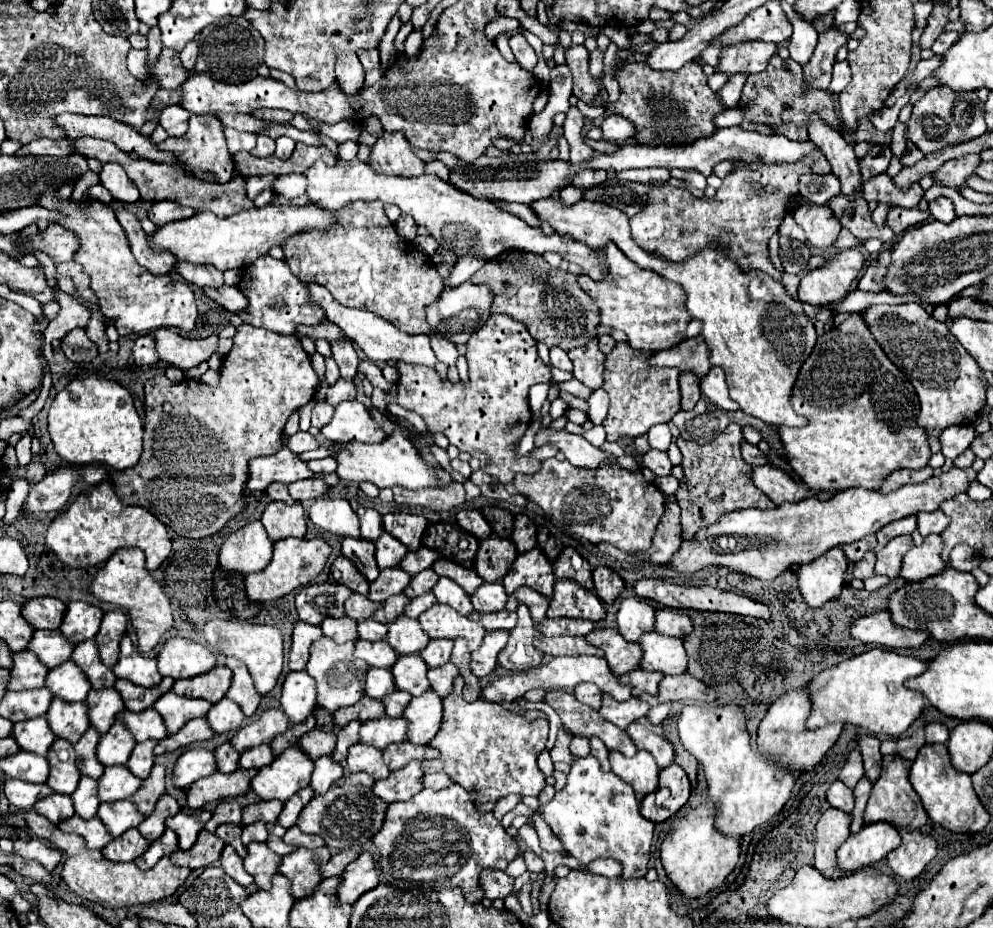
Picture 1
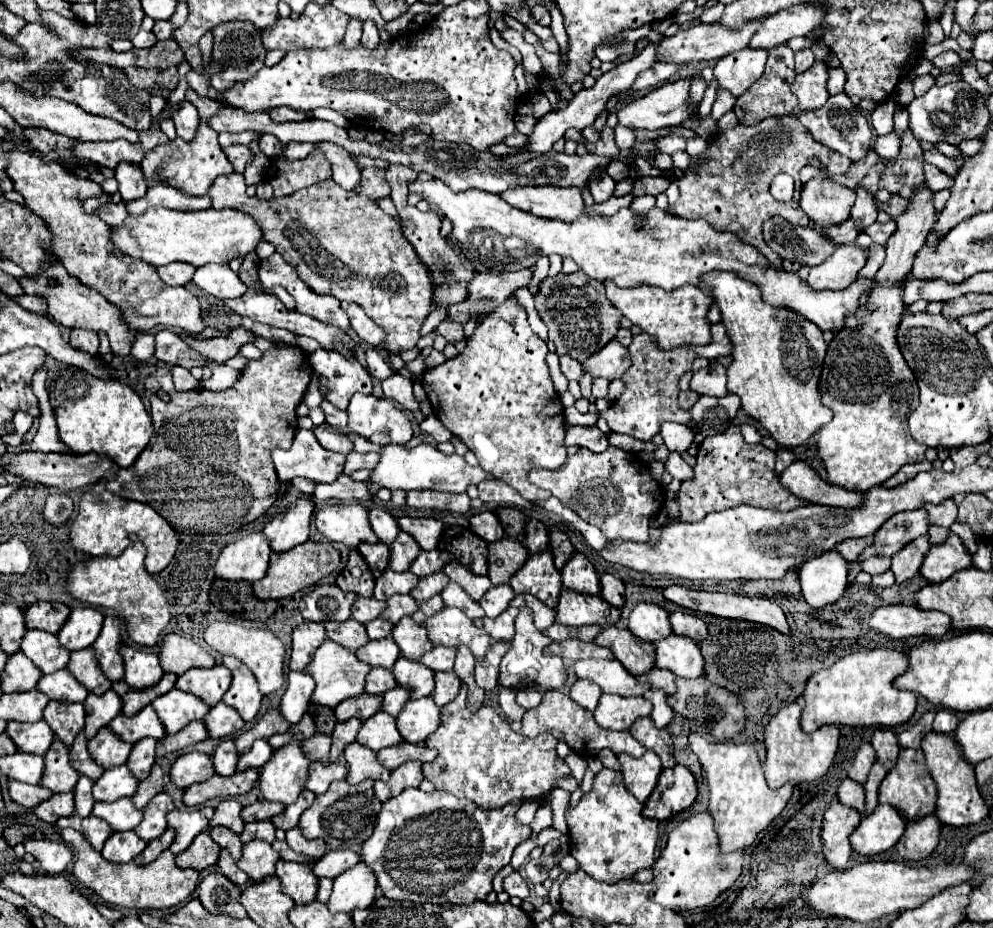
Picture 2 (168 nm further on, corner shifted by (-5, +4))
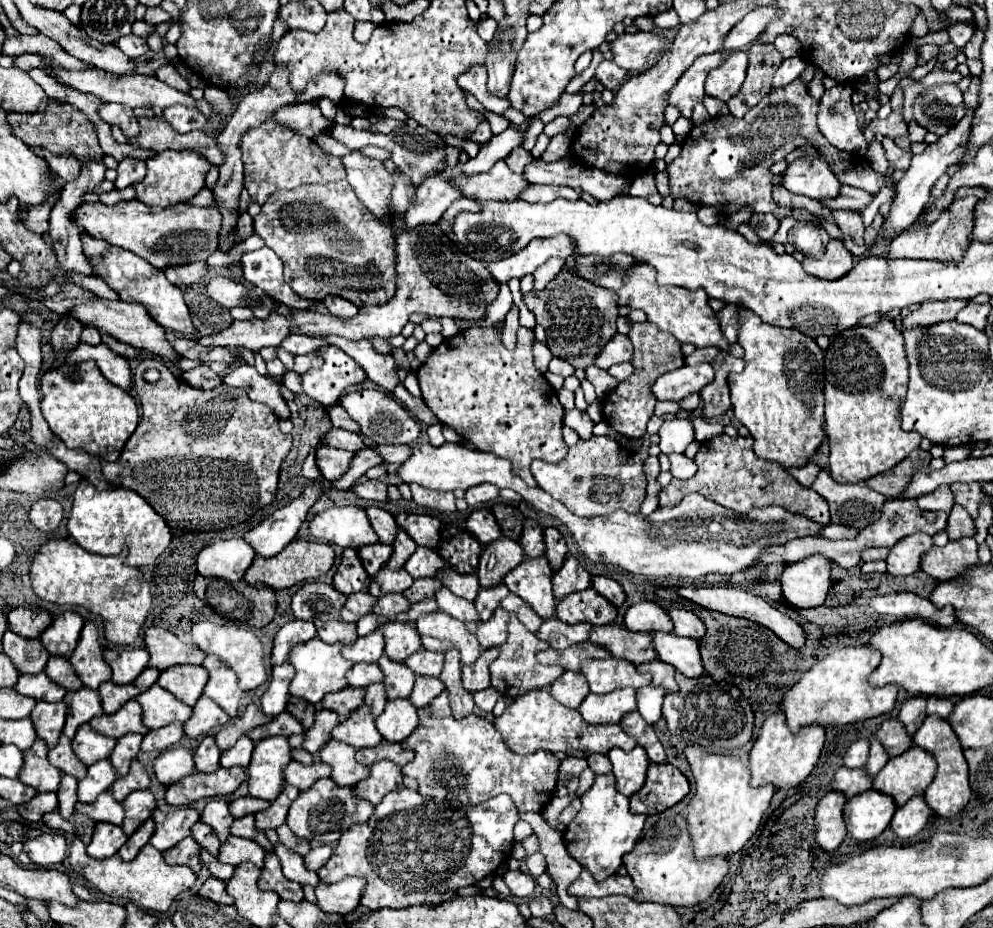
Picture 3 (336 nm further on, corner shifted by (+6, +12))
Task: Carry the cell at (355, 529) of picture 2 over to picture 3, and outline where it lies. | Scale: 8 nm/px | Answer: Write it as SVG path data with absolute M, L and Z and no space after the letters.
M330 506L318 512L308 524L312 536L340 548L360 548L378 542L364 508Z

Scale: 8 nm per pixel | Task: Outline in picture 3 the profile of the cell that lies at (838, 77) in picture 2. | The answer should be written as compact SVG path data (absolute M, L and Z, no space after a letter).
M816 68L814 78L812 78L812 82L808 84L808 90L810 90L810 94L812 94L816 100L820 100L820 98L822 98L822 94L824 94L824 84L822 84L822 78L824 78L824 74Z

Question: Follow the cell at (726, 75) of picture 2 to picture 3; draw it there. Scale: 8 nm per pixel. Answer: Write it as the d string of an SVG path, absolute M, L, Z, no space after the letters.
M742 50L728 52L726 60L708 74L706 94L726 102L740 90L740 86L746 78L746 68L748 68L746 52L742 52Z

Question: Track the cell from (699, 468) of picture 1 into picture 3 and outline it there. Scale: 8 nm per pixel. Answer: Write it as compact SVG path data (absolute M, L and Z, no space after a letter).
M726 434L714 436L706 442L702 442L698 454L694 456L694 462L698 466L696 476L692 476L690 480L672 480L670 486L662 488L660 490L660 506L674 506L686 494L698 492L698 494L706 496L708 500L714 500L720 506L726 506L738 514L748 512L750 508L756 508L756 506L776 504L790 512L806 514L808 518L812 518L820 524L828 524L830 512L828 512L828 504L824 502L824 498L818 496L814 490L798 484L778 464L764 462L762 458L756 458L752 444L754 442L750 436L748 438L742 438L742 436L730 438Z

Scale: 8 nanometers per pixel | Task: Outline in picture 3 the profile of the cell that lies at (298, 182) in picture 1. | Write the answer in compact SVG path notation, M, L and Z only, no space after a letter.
M268 118L262 126L248 130L248 134L244 134L240 140L240 148L244 160L244 186L248 186L252 200L258 204L264 204L270 194L282 188L292 190L304 184L328 184L346 178L338 156L326 154L310 138L272 122L272 118Z

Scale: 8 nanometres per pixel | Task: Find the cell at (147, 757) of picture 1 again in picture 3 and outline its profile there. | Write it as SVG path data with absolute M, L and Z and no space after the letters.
M128 734L124 738L118 738L116 748L110 754L110 762L112 762L112 766L114 766L114 770L118 774L128 774L130 762L140 752L140 742L142 742L142 736L140 734Z

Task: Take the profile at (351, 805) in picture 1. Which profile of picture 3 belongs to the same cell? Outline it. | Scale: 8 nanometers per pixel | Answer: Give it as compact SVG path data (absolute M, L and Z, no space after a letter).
M322 778L310 790L300 792L288 810L286 824L290 830L304 840L320 842L320 844L336 844L342 832L346 832L352 824L362 824L370 818L374 806L354 796L352 786L336 786L332 778Z

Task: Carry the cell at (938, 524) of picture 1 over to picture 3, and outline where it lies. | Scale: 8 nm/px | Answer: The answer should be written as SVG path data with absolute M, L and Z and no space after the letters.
M940 486L930 494L924 494L918 498L920 510L940 510L940 512L950 512L954 506L954 498L948 486Z

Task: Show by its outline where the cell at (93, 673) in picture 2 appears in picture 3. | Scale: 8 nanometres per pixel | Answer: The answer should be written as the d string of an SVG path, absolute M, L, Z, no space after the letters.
M52 656L46 664L46 670L44 670L54 682L58 682L60 686L64 686L66 690L80 690L84 684L80 682L78 674L70 668L70 662L68 658L64 656Z

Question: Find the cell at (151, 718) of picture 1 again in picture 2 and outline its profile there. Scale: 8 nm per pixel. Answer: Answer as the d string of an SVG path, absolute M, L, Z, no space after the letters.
M145 706L141 712L137 712L135 716L125 716L119 714L109 722L109 728L125 742L135 744L141 738L155 738L161 740L165 738L165 728L161 724L161 720L157 718L153 706Z

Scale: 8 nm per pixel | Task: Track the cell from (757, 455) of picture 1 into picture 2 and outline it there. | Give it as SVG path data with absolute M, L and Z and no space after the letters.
M777 450L777 474L781 474L795 460L799 460L799 458L791 450Z

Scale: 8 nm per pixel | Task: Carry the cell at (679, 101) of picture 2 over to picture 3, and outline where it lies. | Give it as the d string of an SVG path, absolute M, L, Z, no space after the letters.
M716 52L716 54L708 54L708 56L700 56L696 58L696 62L678 78L676 86L672 86L670 96L668 96L668 104L676 106L682 116L690 116L694 106L698 102L704 100L706 92L704 92L704 80L708 76L708 72L716 66L720 66L720 62L724 60L724 52Z

